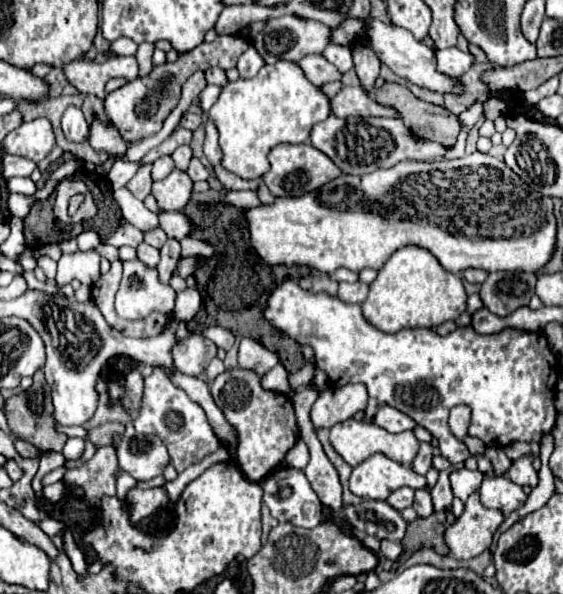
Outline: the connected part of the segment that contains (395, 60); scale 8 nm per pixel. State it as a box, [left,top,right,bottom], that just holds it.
[331,17,461,93]

